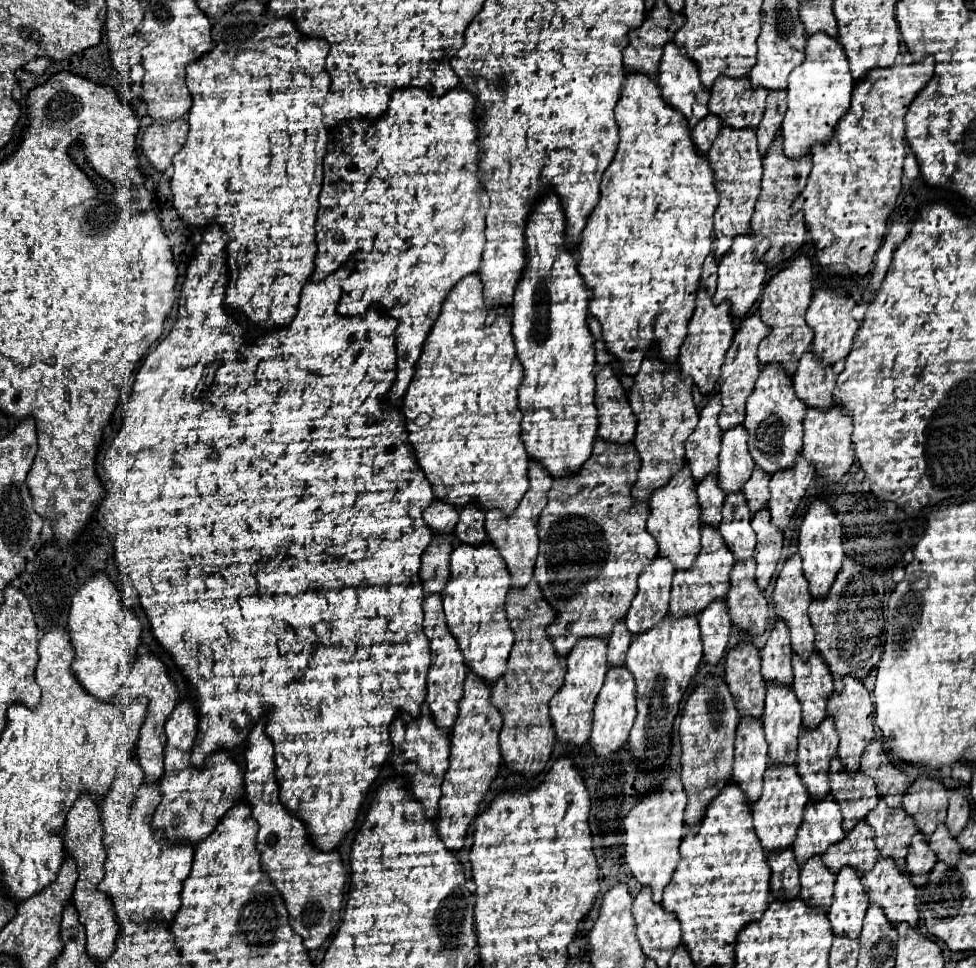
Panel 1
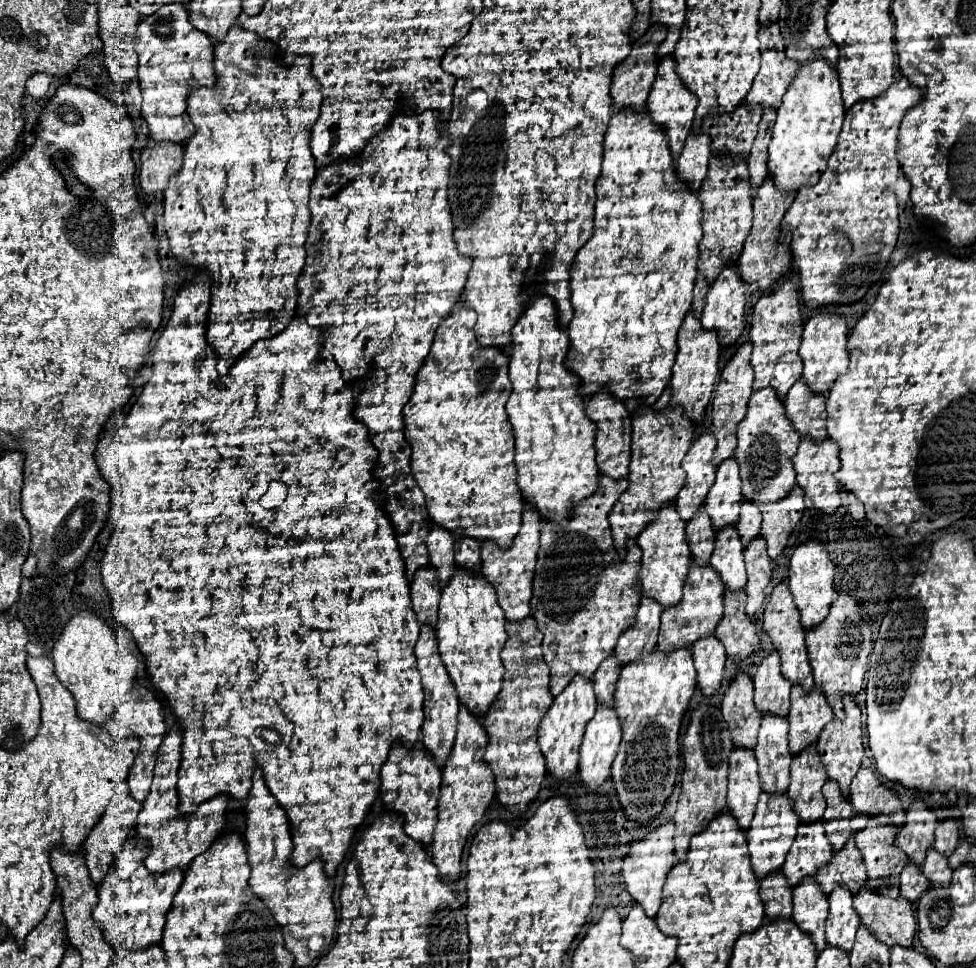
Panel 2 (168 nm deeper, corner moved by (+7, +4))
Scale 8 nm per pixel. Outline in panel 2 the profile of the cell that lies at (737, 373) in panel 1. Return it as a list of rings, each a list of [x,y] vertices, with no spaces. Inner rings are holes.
[[[751,341],[741,343],[735,351],[735,355],[727,361],[727,365],[721,371],[721,379],[717,383],[715,395],[713,395],[713,403],[711,403],[711,425],[713,425],[713,433],[717,437],[717,449],[713,455],[713,463],[719,465],[721,461],[725,461],[727,457],[733,455],[735,447],[737,447],[737,437],[735,437],[735,429],[737,423],[745,417],[745,409],[747,409],[747,401],[753,393],[753,371],[749,365],[749,357],[751,357]]]

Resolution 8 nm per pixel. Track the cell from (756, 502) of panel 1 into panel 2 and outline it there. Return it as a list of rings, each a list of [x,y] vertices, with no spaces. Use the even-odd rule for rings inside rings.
[[[741,499],[741,515],[737,531],[739,537],[743,539],[743,545],[749,545],[749,541],[759,535],[759,529],[761,529],[761,511],[757,503],[753,503],[751,499]]]

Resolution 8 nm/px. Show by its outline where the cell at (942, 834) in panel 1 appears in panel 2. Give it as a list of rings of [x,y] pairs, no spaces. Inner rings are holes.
[[[929,847],[927,849],[927,857],[925,857],[925,863],[923,863],[923,873],[925,877],[933,883],[933,885],[947,885],[951,881],[951,873],[953,869],[949,867],[947,859],[943,859],[943,855],[939,855],[935,851],[935,847]]]

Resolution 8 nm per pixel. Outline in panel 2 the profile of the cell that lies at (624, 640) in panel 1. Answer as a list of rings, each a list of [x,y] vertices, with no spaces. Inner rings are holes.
[[[611,653],[595,671],[593,683],[595,683],[595,695],[597,701],[603,705],[611,705],[613,703],[613,693],[615,693],[615,685],[619,679],[619,661],[615,657],[615,653]]]

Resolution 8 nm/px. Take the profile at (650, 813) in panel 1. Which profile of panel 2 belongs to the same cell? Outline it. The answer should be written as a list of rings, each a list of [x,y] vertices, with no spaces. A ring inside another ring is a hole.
[[[667,821],[659,827],[647,827],[647,835],[643,839],[631,841],[627,845],[629,853],[621,859],[621,865],[623,865],[621,873],[623,873],[623,879],[625,879],[627,891],[633,897],[633,901],[643,905],[643,909],[649,917],[657,915],[657,909],[659,909],[661,899],[663,899],[661,889],[663,889],[665,877],[667,877],[669,869],[677,863],[675,847],[673,847],[673,835],[675,835],[673,821]]]

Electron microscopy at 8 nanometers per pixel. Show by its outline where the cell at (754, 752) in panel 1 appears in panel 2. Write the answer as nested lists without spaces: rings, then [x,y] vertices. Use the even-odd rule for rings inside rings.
[[[735,747],[729,757],[727,809],[739,821],[741,829],[749,829],[759,793],[761,781],[757,775],[757,759],[753,755],[753,749]]]

